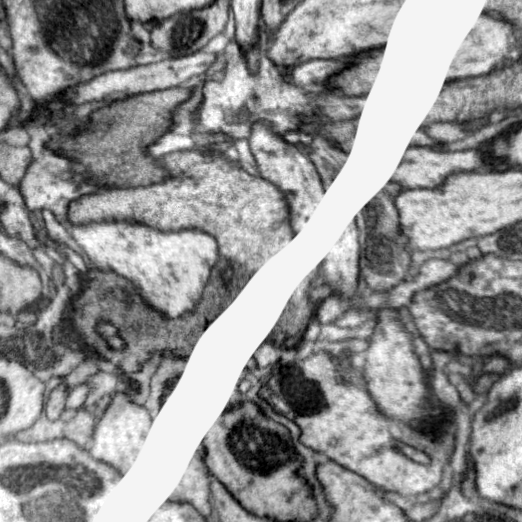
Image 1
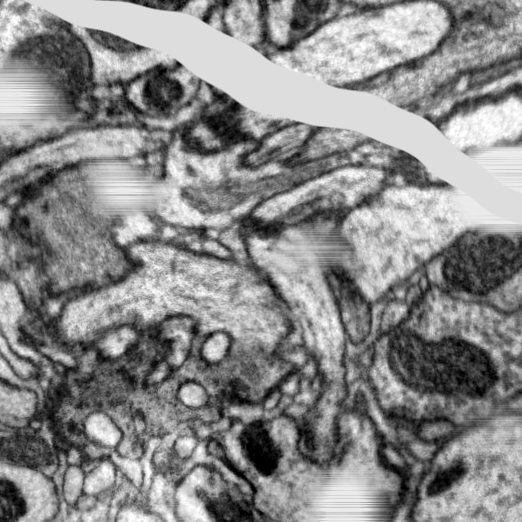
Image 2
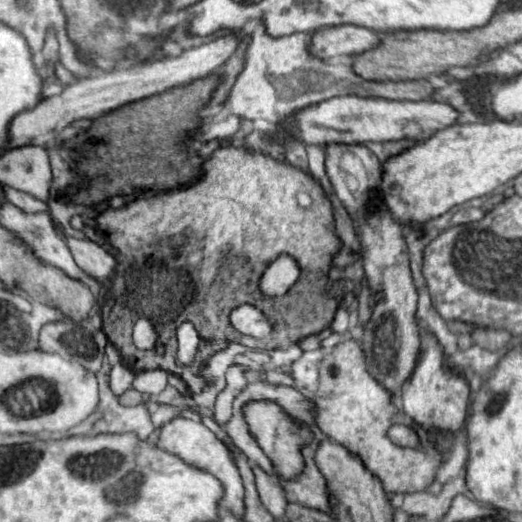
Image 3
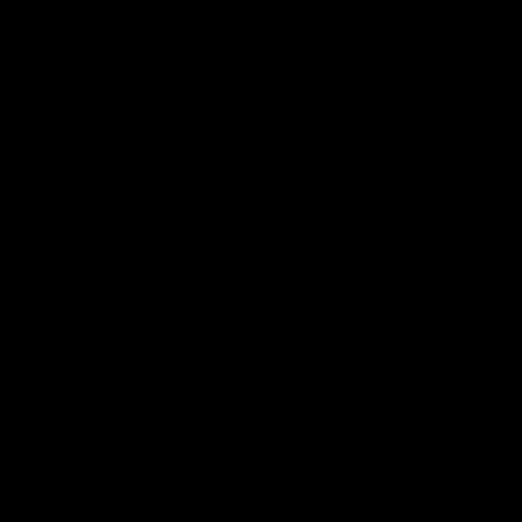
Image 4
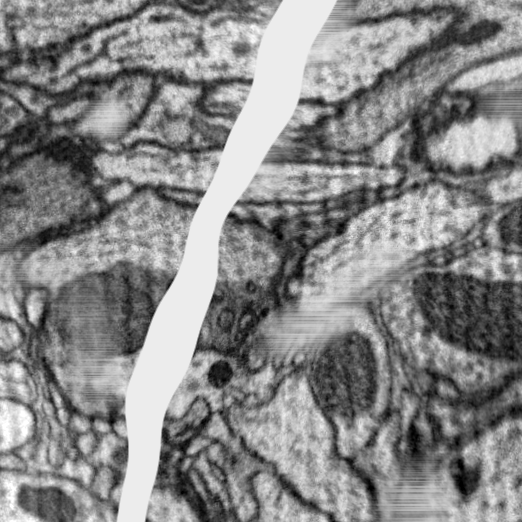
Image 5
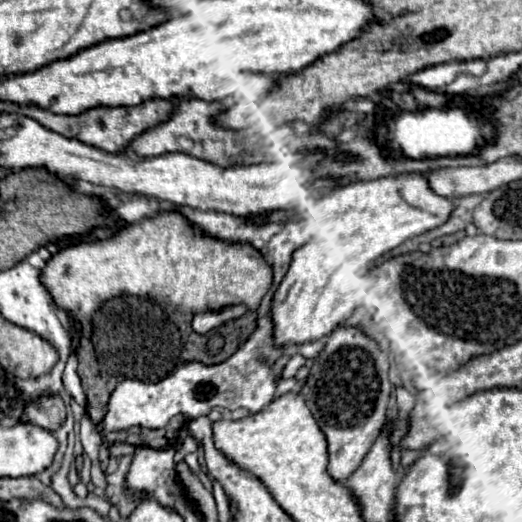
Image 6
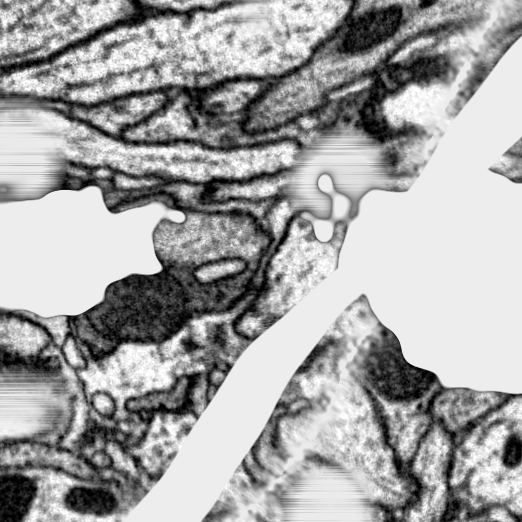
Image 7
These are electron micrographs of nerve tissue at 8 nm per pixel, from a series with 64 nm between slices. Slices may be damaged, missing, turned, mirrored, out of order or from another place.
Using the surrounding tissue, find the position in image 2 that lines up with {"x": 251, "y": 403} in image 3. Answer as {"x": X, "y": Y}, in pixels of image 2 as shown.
{"x": 190, "y": 487}

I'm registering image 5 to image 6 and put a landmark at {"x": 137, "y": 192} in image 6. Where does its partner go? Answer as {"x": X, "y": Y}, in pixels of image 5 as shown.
{"x": 111, "y": 181}

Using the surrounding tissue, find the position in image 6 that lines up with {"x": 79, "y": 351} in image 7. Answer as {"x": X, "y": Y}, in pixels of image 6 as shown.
{"x": 76, "y": 379}

